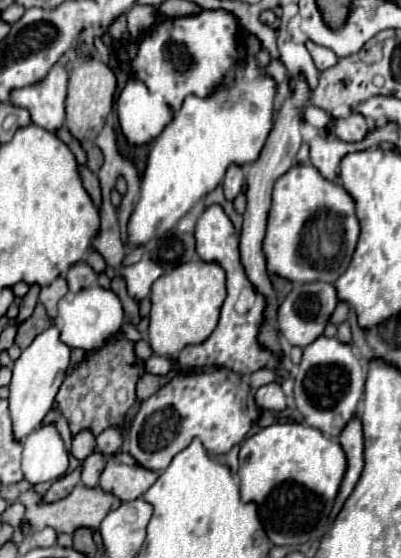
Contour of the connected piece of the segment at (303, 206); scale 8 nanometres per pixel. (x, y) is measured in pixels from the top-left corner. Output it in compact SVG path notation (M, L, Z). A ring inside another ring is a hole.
M302 164L290 168L284 176L276 180L274 192L272 192L272 208L268 212L268 228L264 238L264 256L268 264L268 272L278 274L290 282L334 282L350 262L350 256L356 248L360 236L360 224L354 214L354 202L350 194L340 188L336 182L328 182L322 178L322 174L312 164ZM320 210L334 210L344 220L344 234L346 234L346 256L338 270L318 270L312 268L302 256L300 256L300 244L302 234L306 230L306 224L318 216Z

